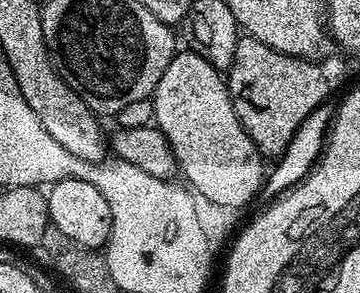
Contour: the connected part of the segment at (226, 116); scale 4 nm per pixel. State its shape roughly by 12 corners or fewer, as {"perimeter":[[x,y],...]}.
{"perimeter":[[180,51],[152,102],[184,179],[215,204],[260,193],[265,160],[224,75]]}

